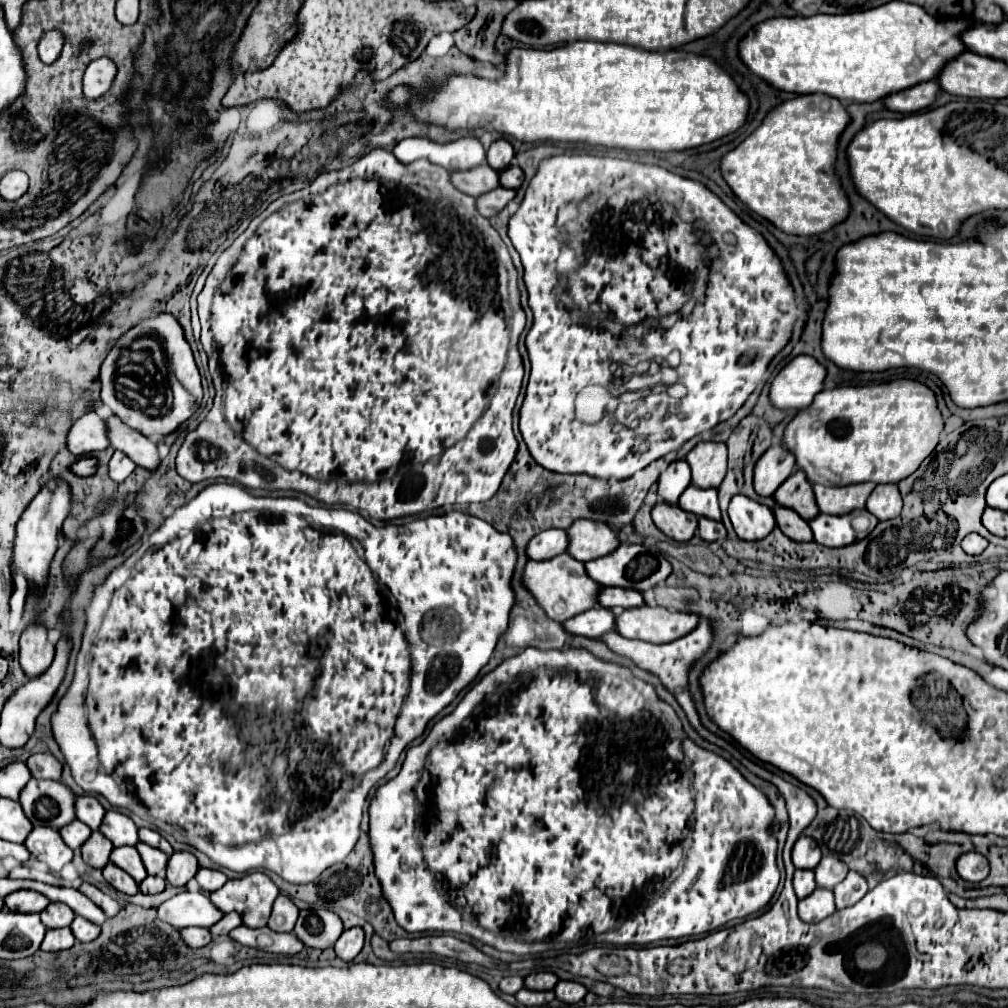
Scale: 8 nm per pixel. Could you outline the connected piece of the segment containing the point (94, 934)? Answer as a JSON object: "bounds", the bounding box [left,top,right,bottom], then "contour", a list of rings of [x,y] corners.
{"bounds":[69,915,101,943],"contour":[[[79,915],[73,919],[73,923],[69,927],[71,927],[75,939],[77,941],[83,941],[83,943],[89,943],[89,941],[97,939],[99,933],[101,933],[101,927],[99,925],[95,925],[95,923],[87,921],[85,917],[79,917]]]}

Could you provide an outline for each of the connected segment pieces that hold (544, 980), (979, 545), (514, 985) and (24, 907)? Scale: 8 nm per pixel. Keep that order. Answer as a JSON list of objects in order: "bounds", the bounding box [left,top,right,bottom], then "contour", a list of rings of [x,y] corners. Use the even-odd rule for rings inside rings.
[{"bounds":[525,971,557,991],"contour":[[[539,971],[539,973],[531,973],[525,977],[525,987],[527,989],[535,989],[535,991],[551,991],[557,983],[557,975],[555,973],[547,973],[547,971]]]},{"bounds":[961,533,987,555],"contour":[[[969,533],[969,535],[961,541],[961,547],[963,547],[963,551],[969,553],[969,555],[979,555],[979,553],[985,551],[987,539],[981,537],[981,535],[977,535],[977,533]]]},{"bounds":[499,975,523,995],"contour":[[[517,975],[503,977],[503,979],[499,981],[499,989],[501,989],[503,993],[509,993],[509,995],[515,995],[521,987],[523,987],[523,977],[517,977]]]},{"bounds":[5,889,49,913],"contour":[[[31,889],[13,891],[5,897],[5,907],[21,913],[41,913],[47,905],[49,905],[49,899],[39,891],[31,891]]]}]

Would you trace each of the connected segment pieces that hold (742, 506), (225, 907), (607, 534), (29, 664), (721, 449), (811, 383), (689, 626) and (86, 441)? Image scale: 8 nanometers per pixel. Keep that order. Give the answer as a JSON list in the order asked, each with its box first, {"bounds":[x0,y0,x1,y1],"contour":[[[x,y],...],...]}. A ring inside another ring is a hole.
[{"bounds":[729,495,777,541],"contour":[[[735,495],[731,499],[729,519],[733,523],[735,533],[745,541],[757,541],[777,527],[773,509],[745,495]]]},{"bounds":[211,871,279,927],"contour":[[[257,871],[257,873],[249,873],[241,879],[229,879],[221,889],[211,893],[211,903],[223,913],[231,913],[231,911],[239,913],[243,919],[243,925],[247,925],[247,927],[265,927],[277,895],[279,895],[277,885],[265,873]]]},{"bounds":[569,519,621,561],"contour":[[[577,519],[569,529],[569,555],[581,561],[591,561],[597,557],[605,557],[621,545],[617,527],[611,527],[603,521],[593,519]]]},{"bounds":[19,623,55,677],"contour":[[[29,623],[19,639],[19,659],[27,677],[41,675],[55,657],[55,645],[47,639],[43,623]]]},{"bounds":[687,441,727,487],"contour":[[[701,441],[693,447],[693,451],[689,451],[687,463],[693,471],[695,487],[719,487],[727,471],[727,447],[725,443]]]},{"bounds":[769,355,825,411],"contour":[[[797,355],[769,381],[771,405],[783,411],[807,407],[813,401],[813,395],[821,391],[825,373],[825,367],[813,357]]]},{"bounds":[617,607,699,643],"contour":[[[665,607],[625,609],[617,617],[617,633],[627,639],[649,643],[669,643],[691,633],[699,623],[697,613],[679,613]]]},{"bounds":[67,411,109,455],"contour":[[[95,411],[81,415],[67,433],[67,449],[75,455],[91,455],[109,445],[103,419]]]}]

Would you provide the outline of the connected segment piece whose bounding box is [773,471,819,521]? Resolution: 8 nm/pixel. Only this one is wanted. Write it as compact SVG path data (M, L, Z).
M795 471L793 475L789 475L789 479L775 491L773 499L781 507L789 507L789 509L797 511L807 521L811 521L813 517L819 515L813 485L805 479L803 471Z

